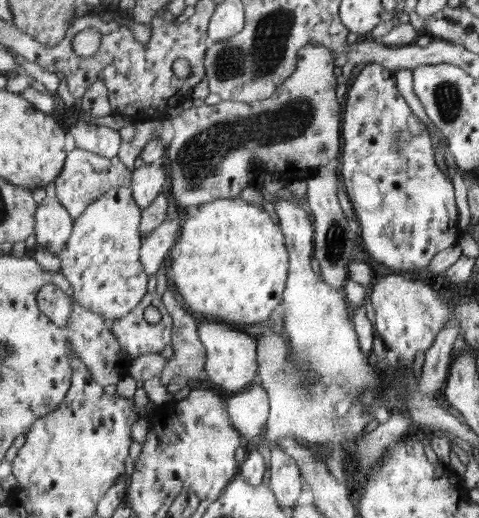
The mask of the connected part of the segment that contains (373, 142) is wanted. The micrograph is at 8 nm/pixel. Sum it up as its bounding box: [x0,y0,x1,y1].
[339,63,458,271]

